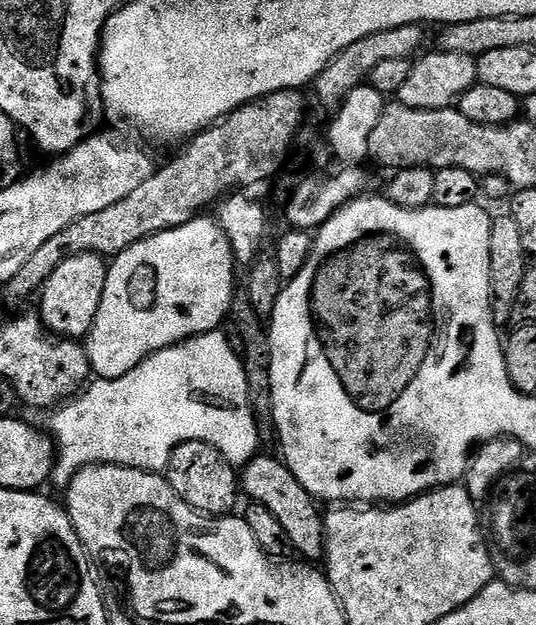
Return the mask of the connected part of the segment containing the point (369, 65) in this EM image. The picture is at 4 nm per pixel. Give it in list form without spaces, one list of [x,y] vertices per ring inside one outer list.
[[[406,24],[397,26],[393,30],[381,30],[377,34],[369,34],[369,38],[361,38],[361,42],[353,42],[353,46],[339,53],[339,57],[313,81],[316,98],[325,107],[331,108],[330,110],[338,109],[353,89],[360,88],[362,84],[370,81],[373,70],[377,70],[381,62],[389,62],[392,58],[411,60],[420,51],[418,48],[423,44],[423,32],[422,27]]]

